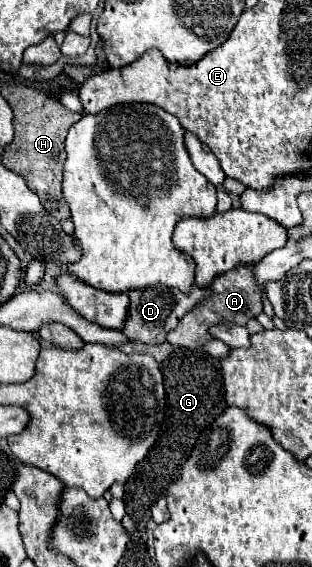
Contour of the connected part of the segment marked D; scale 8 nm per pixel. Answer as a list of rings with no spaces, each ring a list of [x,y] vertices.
[[[152,286],[150,290],[134,290],[134,294],[128,296],[130,296],[130,314],[122,332],[132,342],[162,344],[166,340],[166,334],[178,324],[178,320],[184,314],[188,314],[196,304],[200,304],[204,298],[208,298],[210,290],[192,286],[192,294],[182,294],[180,290],[170,290],[170,286]]]

